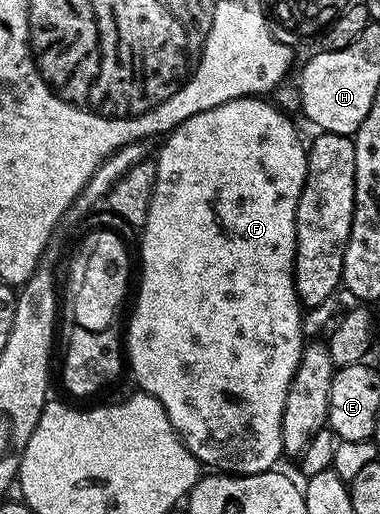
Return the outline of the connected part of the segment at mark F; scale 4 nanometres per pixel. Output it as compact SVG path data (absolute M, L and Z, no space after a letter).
M259 96L250 98L238 98L237 100L229 100L225 104L221 104L217 108L209 108L205 112L195 114L189 120L185 120L180 126L176 126L162 139L163 147L159 150L159 158L155 162L157 168L157 180L153 188L153 200L149 204L149 216L145 220L145 224L141 228L143 239L139 242L139 258L137 254L137 262L143 265L143 275L139 278L139 295L135 298L135 311L131 314L131 323L127 326L127 338L125 334L125 358L129 363L129 374L135 377L135 382L140 391L144 394L151 394L161 404L161 408L165 408L165 416L169 416L169 424L173 424L173 428L179 433L179 439L185 444L185 448L189 448L189 452L199 461L204 467L210 468L215 472L222 472L232 476L240 474L264 474L266 470L272 469L276 465L275 461L278 458L284 457L283 445L281 444L281 416L285 412L285 396L289 392L289 384L293 380L293 376L299 367L299 361L303 355L305 345L305 337L303 338L303 313L304 307L299 301L299 293L295 287L295 241L297 240L297 232L295 231L295 217L297 216L297 200L301 200L301 192L305 184L305 176L307 175L307 146L305 142L299 139L299 130L287 118L278 105L270 106L267 100Z

